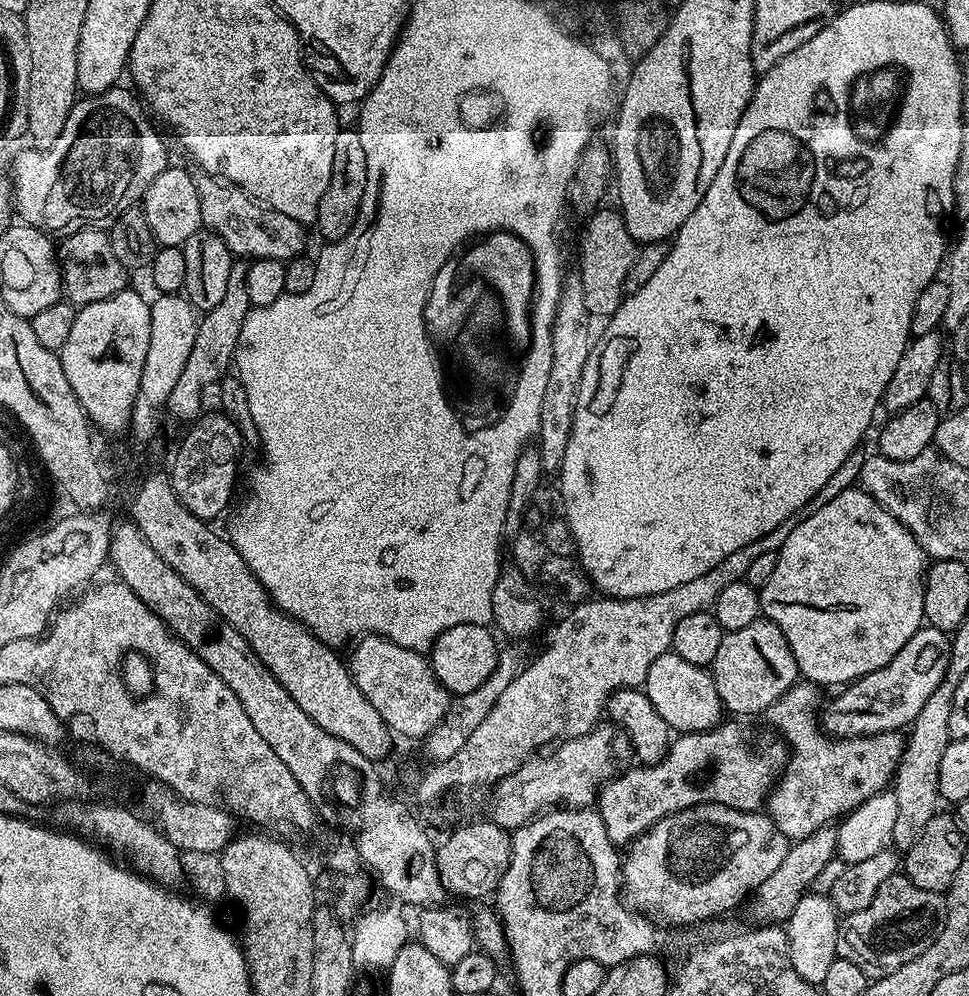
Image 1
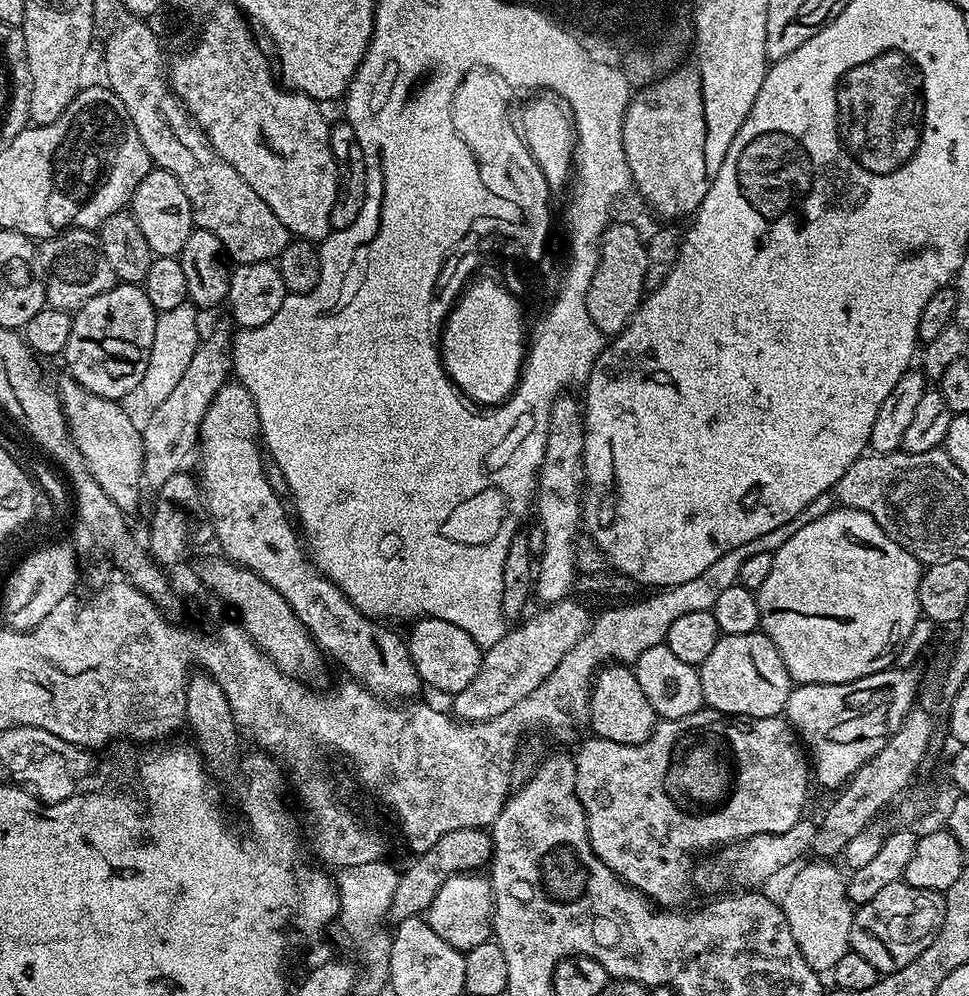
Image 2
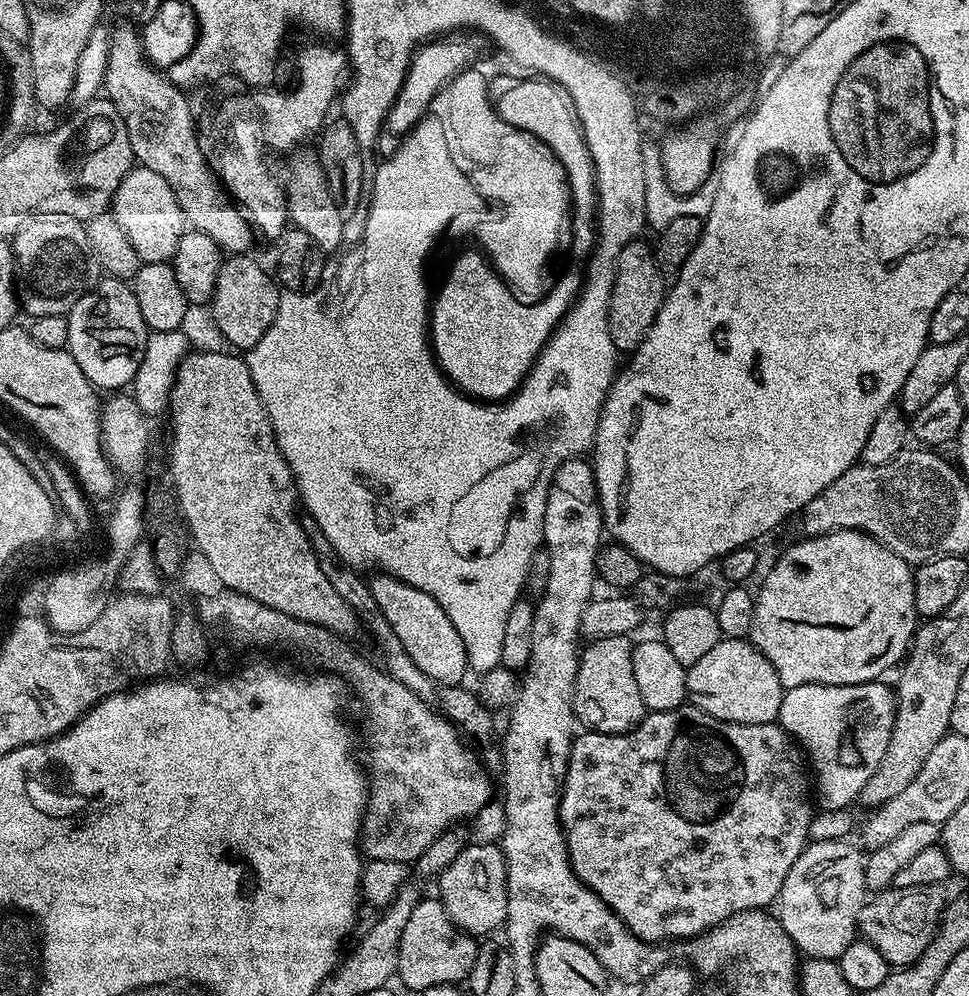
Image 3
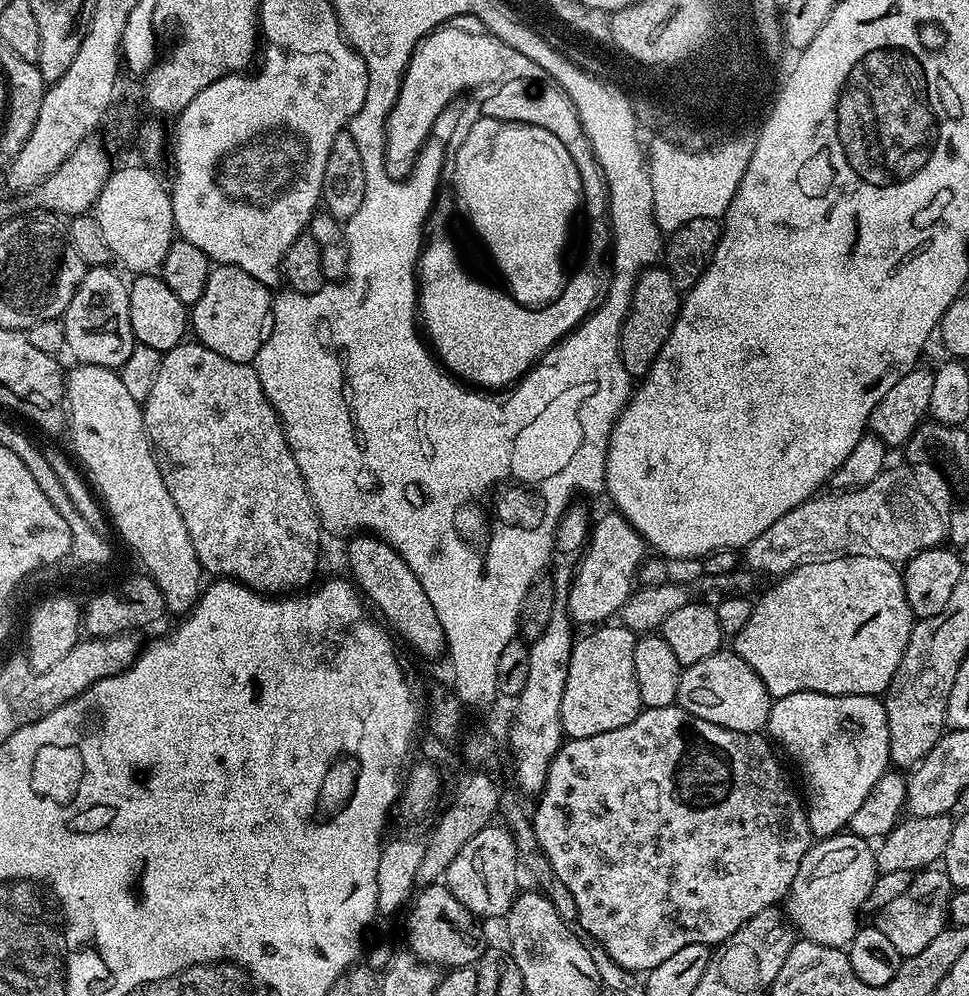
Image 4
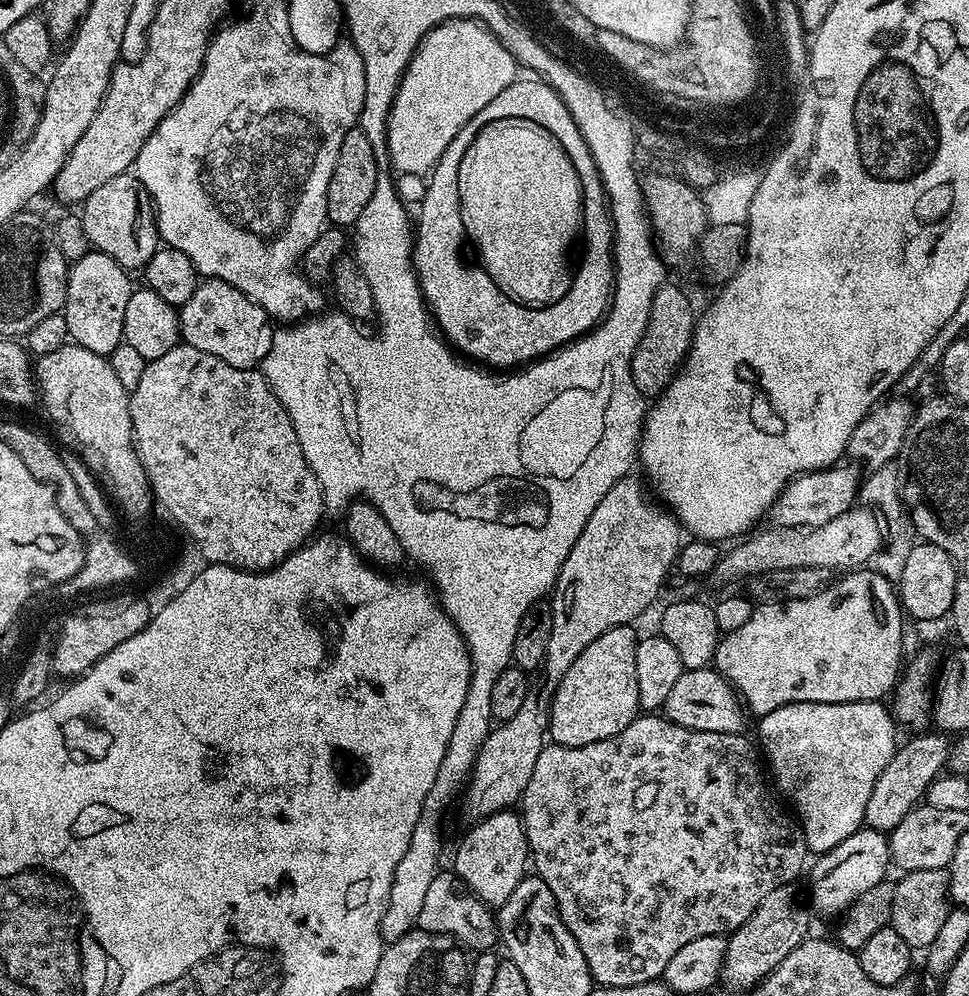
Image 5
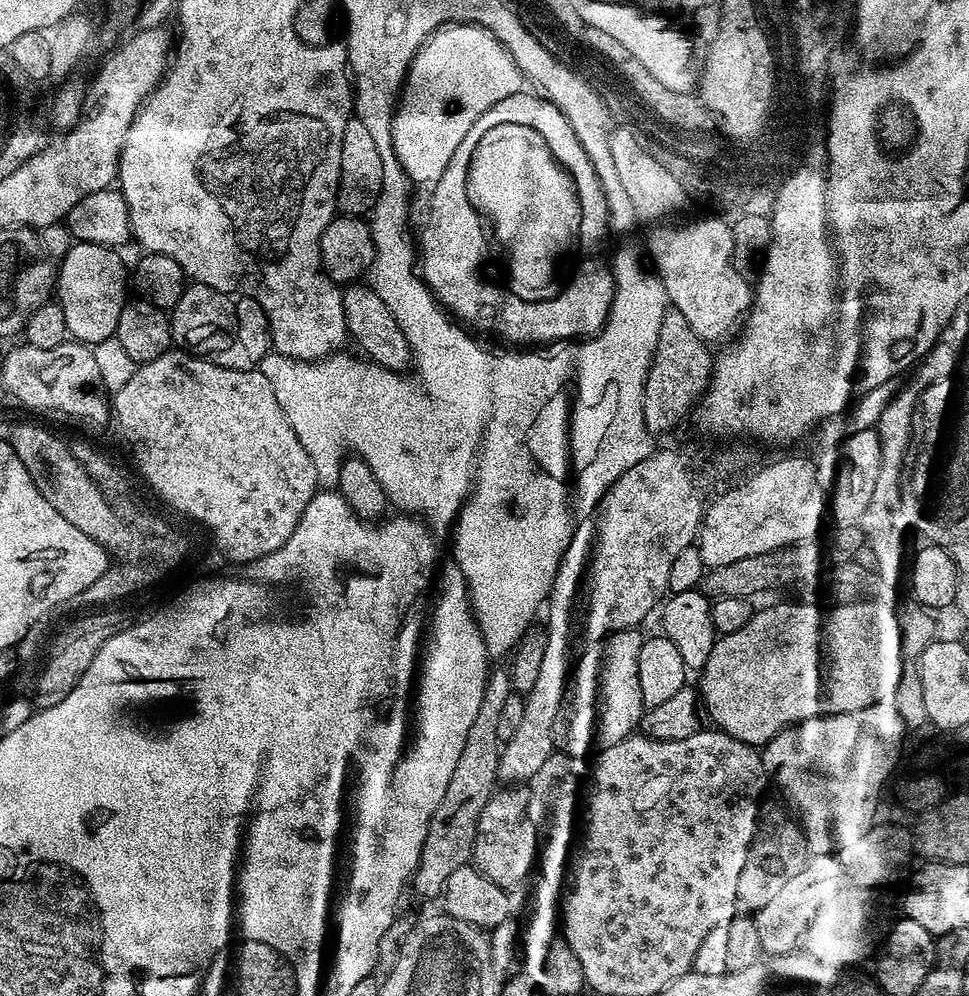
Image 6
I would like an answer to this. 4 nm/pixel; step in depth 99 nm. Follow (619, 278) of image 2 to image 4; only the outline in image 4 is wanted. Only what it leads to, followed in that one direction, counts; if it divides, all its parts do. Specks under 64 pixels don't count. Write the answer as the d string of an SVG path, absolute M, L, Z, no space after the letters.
M649 266L636 279L632 295L632 311L624 320L620 331L620 357L628 375L642 378L650 370L654 358L662 350L666 338L672 333L676 315L680 313L681 289L663 266Z

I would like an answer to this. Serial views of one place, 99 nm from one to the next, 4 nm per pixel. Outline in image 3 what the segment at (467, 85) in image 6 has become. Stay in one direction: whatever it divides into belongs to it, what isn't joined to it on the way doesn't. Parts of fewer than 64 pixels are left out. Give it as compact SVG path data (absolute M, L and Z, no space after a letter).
M461 30L459 32L445 34L439 38L433 38L416 49L412 62L408 65L408 72L404 76L402 86L394 98L394 102L386 109L382 116L382 127L378 137L378 152L381 152L381 157L390 158L393 156L396 149L400 147L401 139L407 136L417 124L421 123L421 121L429 115L433 98L435 98L459 72L466 67L475 65L477 61L479 61L476 59L479 58L480 51L483 50L484 44L486 45L486 40L483 35L477 34L472 30Z

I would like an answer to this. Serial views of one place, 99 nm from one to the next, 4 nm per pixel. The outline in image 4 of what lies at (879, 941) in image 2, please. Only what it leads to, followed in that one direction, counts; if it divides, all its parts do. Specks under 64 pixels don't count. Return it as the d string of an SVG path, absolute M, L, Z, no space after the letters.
M929 867L913 875L912 885L906 890L906 894L898 894L894 902L875 913L874 927L886 934L886 939L893 944L894 950L898 950L901 958L918 954L946 927L948 903L953 891L948 875L939 867Z

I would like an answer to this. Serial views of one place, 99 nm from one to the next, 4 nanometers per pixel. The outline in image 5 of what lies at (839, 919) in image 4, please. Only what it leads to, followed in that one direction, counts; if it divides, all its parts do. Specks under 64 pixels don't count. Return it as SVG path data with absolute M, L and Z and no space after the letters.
M865 826L859 832L850 834L846 842L834 846L834 850L823 853L817 860L820 861L812 868L817 880L812 884L810 908L813 913L821 912L824 916L836 918L866 890L885 883L887 876L884 875L890 869L888 838L885 833L875 832L873 828Z

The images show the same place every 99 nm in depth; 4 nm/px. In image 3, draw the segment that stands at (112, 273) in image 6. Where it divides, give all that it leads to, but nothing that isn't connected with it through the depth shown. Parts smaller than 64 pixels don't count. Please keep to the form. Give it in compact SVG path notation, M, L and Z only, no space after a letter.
M101 279L96 287L78 298L67 317L70 326L67 349L74 362L82 366L82 374L86 374L97 390L127 389L138 374L138 366L142 366L150 335L142 310L138 310L135 291L125 281Z

